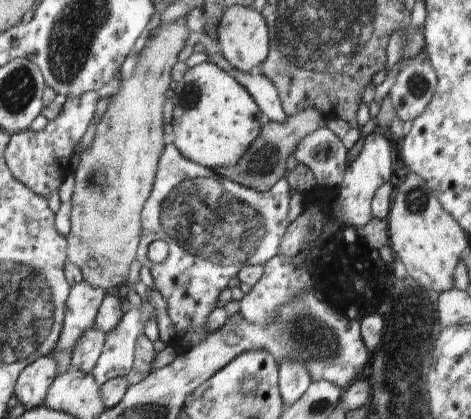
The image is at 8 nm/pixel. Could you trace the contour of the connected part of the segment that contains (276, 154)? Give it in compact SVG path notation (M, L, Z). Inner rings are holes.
M316 107L308 108L296 116L287 116L287 120L284 122L269 121L262 125L258 139L254 140L249 148L246 148L244 156L238 160L237 164L212 168L212 170L216 175L241 184L241 186L252 188L260 193L268 192L278 180L285 177L288 171L286 168L287 158L294 154L296 144L302 138L306 138L308 134L312 134L326 125L331 125L331 123L326 121L326 117L322 115L322 112L318 112Z

